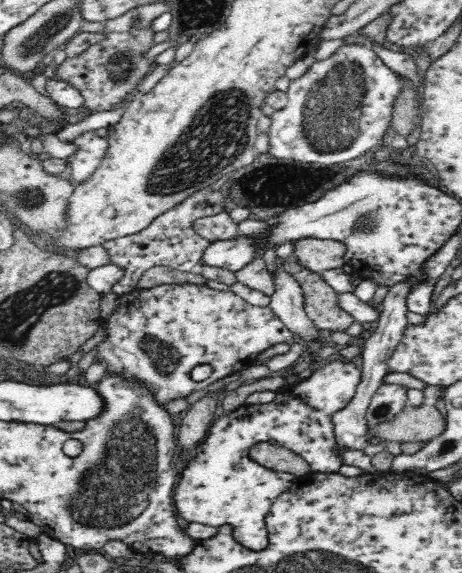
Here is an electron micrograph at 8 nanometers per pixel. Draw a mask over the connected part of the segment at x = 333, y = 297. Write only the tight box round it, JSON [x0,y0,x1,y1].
[280,254,355,332]

